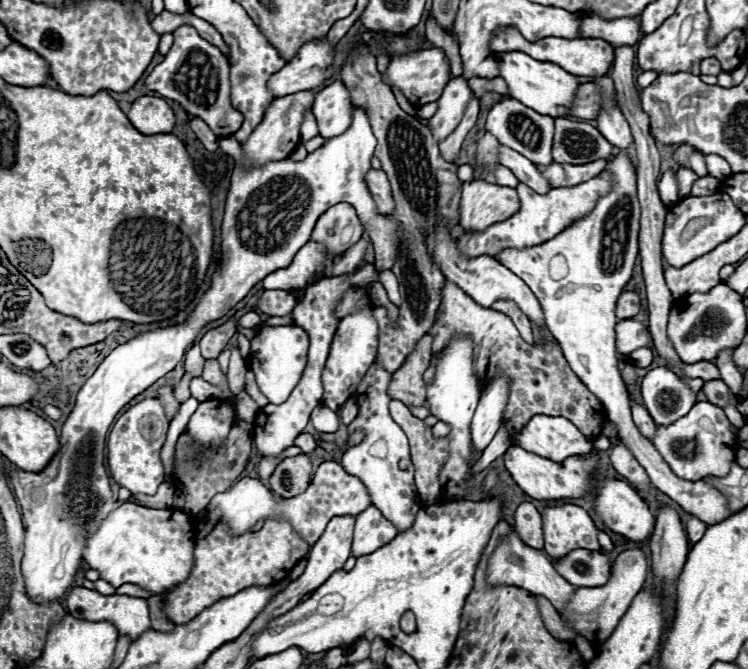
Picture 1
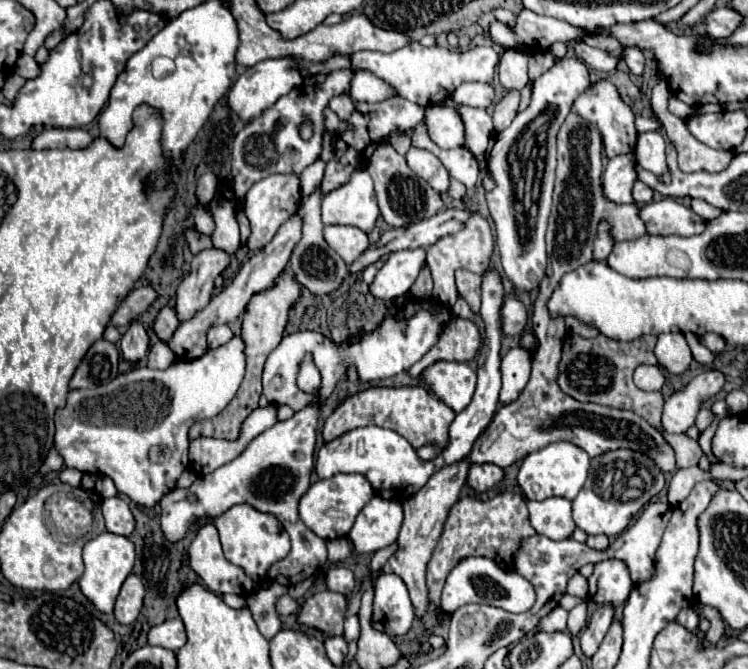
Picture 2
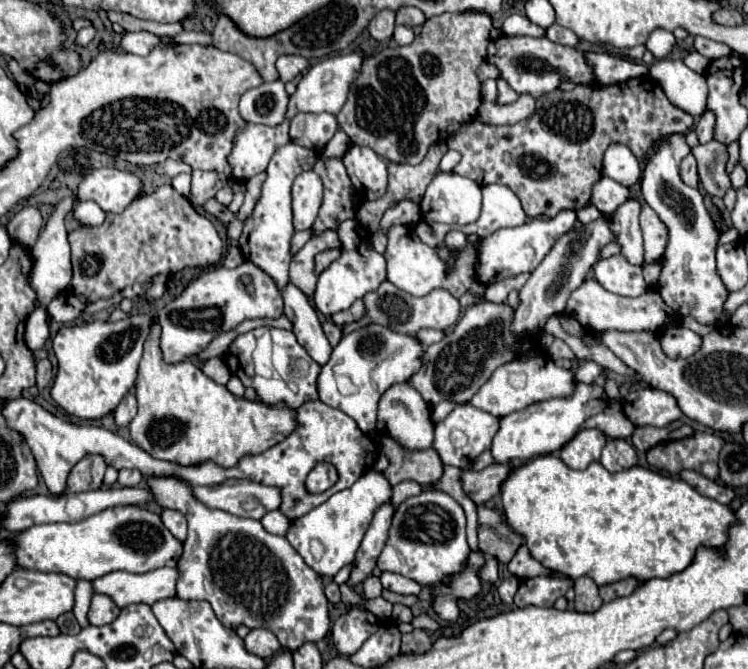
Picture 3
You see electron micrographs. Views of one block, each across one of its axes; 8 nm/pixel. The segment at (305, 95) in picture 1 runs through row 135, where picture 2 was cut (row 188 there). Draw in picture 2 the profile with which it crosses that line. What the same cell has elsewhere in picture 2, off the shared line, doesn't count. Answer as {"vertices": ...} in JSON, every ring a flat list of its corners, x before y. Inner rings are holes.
{"vertices":[[274,174,274,176,268,176,268,178,256,182,248,190,246,204,244,204,244,212,246,212,246,216,250,220,250,226,252,226,252,234,246,242,246,246,252,252,264,248,272,240,272,236,278,232,278,228,292,214,296,214,298,204,300,204,300,178,296,174]]}

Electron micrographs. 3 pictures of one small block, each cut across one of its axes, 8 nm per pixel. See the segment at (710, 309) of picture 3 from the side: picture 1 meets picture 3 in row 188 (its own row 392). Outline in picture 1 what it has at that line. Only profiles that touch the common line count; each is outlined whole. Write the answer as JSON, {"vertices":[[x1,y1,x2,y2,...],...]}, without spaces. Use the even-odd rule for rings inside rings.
{"vertices":[[666,366,654,368,644,376,642,398,656,424,670,424,686,416,696,404,696,392]]}

